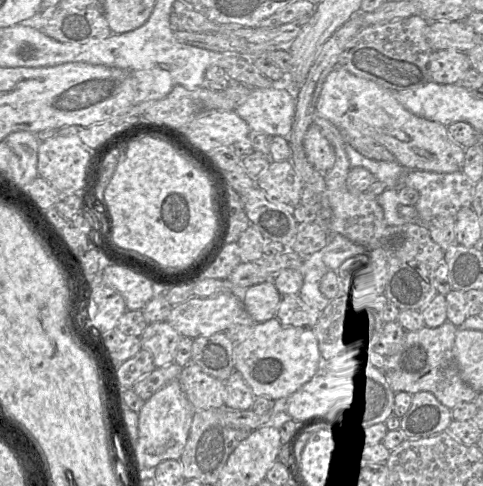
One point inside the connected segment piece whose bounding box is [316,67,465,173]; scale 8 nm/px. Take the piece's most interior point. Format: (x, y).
(359, 107)

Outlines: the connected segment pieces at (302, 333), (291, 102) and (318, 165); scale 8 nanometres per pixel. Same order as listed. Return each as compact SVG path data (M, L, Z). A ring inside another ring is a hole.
M277 317L253 324L252 334L234 346L235 369L239 371L255 396L266 396L275 401L284 401L302 385L320 372L321 354L313 328L284 325Z
M255 88L235 112L244 119L250 130L286 138L292 129L295 108L296 99L286 89Z
M312 124L303 139L303 147L309 163L318 171L325 173L335 163L335 152L317 125Z

